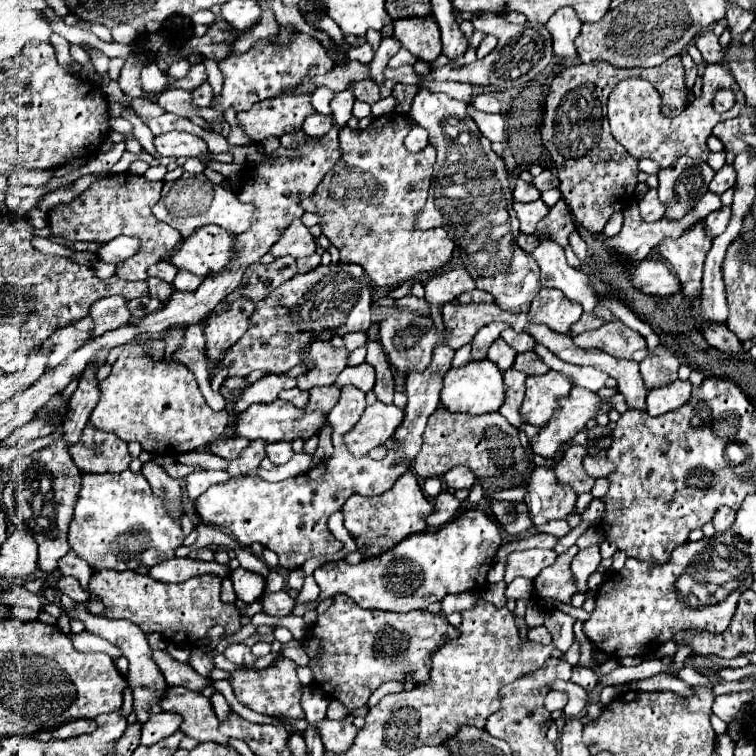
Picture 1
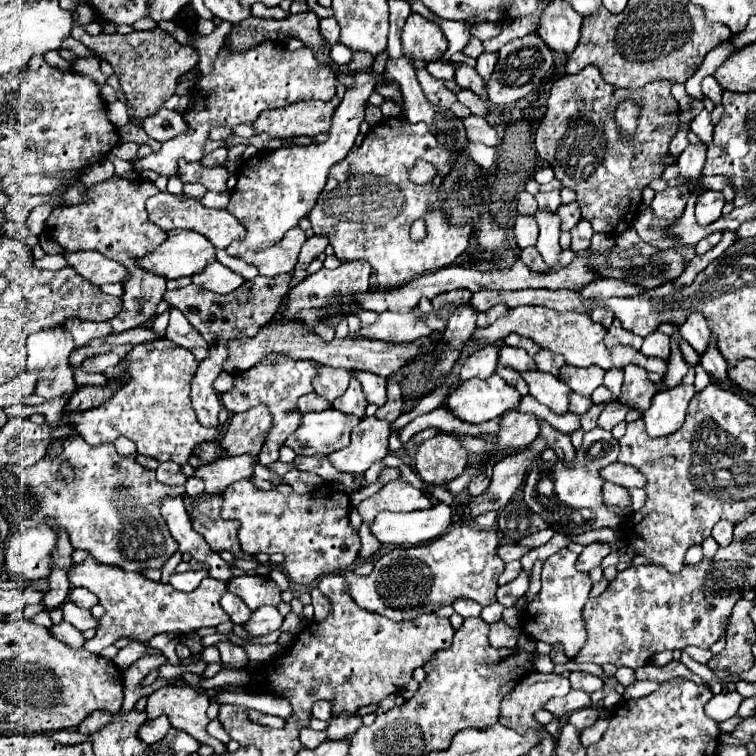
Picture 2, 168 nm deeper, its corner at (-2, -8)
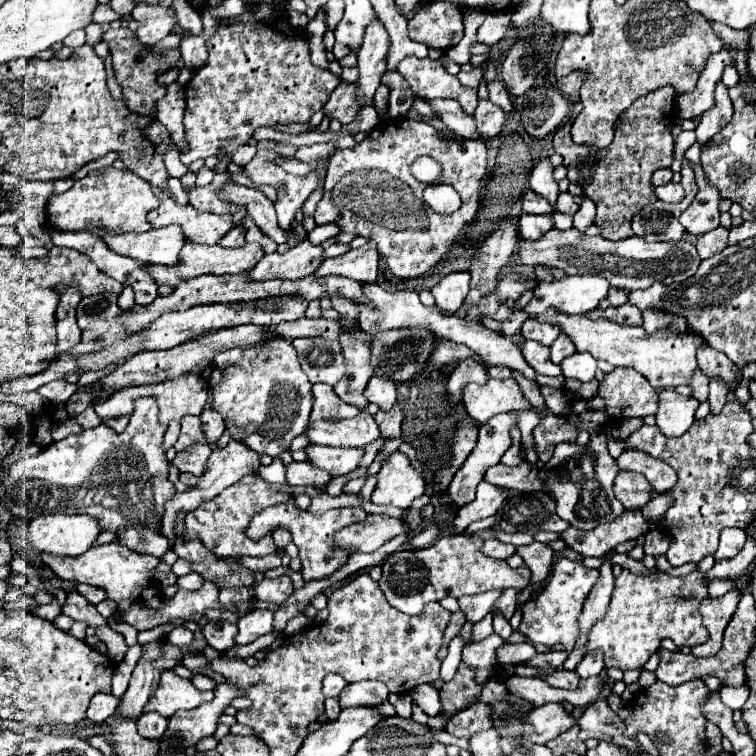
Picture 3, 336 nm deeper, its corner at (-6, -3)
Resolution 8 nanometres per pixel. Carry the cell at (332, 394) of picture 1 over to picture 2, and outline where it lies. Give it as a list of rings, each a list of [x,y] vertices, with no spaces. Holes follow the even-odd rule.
[[[317,365],[317,375],[313,379],[313,387],[315,393],[335,401],[339,395],[343,395],[343,391],[349,385],[349,371],[347,369],[335,369],[335,367],[327,367],[327,365]]]

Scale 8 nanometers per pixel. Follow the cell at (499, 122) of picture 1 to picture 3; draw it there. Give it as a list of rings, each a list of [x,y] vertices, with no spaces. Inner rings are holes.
[[[437,98],[437,100],[429,100],[429,104],[439,114],[439,118],[445,122],[447,128],[461,134],[467,140],[483,140],[483,136],[479,134],[479,130],[475,126],[475,116],[467,114],[459,106],[459,102],[455,102],[455,100],[439,100]]]

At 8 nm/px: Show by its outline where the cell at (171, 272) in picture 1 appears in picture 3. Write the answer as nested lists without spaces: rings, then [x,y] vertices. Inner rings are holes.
[[[187,242],[183,252],[181,252],[181,264],[175,268],[167,268],[167,266],[155,266],[155,264],[147,264],[147,270],[155,276],[155,280],[159,284],[167,284],[171,288],[177,288],[181,282],[185,280],[193,280],[201,274],[241,274],[251,270],[261,258],[265,256],[265,250],[259,242],[245,242],[245,246],[241,248],[223,248],[219,244],[208,246],[203,244],[191,244]]]

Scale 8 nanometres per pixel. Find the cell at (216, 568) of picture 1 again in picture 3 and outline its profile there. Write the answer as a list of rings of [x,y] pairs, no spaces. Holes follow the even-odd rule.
[[[191,572],[191,574],[185,574],[185,576],[179,576],[179,580],[177,580],[177,584],[181,586],[181,588],[185,588],[185,590],[199,590],[201,586],[203,586],[203,576],[201,574],[197,574],[197,572]]]

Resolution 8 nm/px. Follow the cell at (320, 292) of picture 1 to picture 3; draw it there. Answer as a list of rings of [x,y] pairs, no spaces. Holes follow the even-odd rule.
[[[367,242],[365,246],[357,248],[357,250],[349,250],[343,256],[337,258],[327,258],[323,262],[323,266],[319,266],[319,270],[315,270],[315,278],[321,276],[345,276],[351,280],[357,280],[361,284],[371,284],[377,278],[377,270],[379,270],[379,254],[377,248],[373,246],[373,242]]]

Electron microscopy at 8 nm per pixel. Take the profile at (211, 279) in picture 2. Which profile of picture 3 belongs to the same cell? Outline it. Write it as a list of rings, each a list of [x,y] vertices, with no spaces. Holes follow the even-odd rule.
[[[305,240],[295,248],[287,250],[285,254],[267,254],[251,272],[247,272],[247,278],[255,282],[265,282],[273,278],[299,280],[315,272],[315,268],[323,262],[321,254],[321,246],[313,246],[309,240]]]

